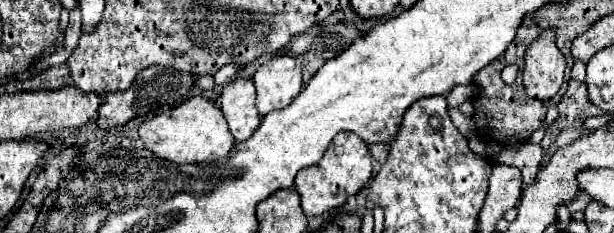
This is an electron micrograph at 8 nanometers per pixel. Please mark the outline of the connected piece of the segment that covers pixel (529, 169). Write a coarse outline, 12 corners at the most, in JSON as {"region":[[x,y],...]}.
{"region":[[540,144],[506,146],[496,154],[520,166],[524,184],[534,184],[542,160]]}

